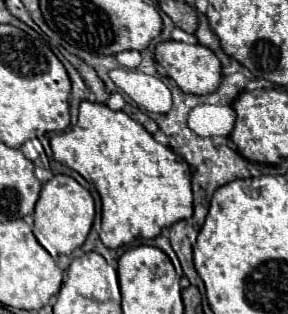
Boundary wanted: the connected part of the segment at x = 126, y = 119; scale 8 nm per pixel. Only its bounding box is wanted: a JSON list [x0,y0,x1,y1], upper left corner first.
[50,104,192,248]

